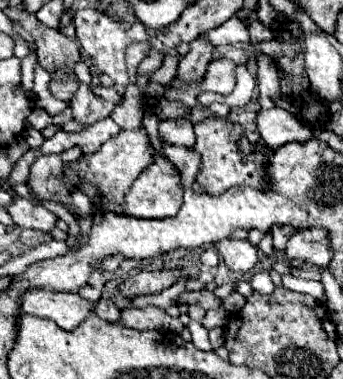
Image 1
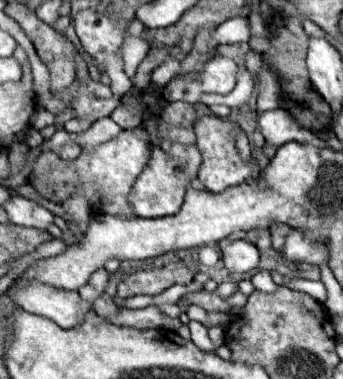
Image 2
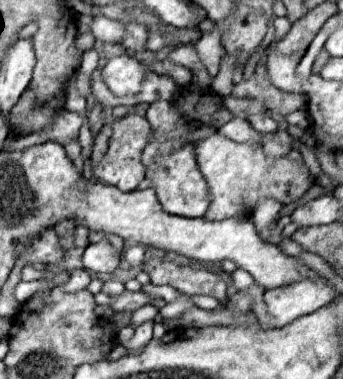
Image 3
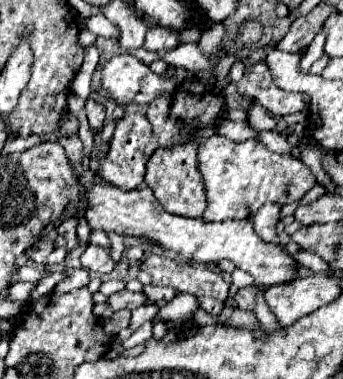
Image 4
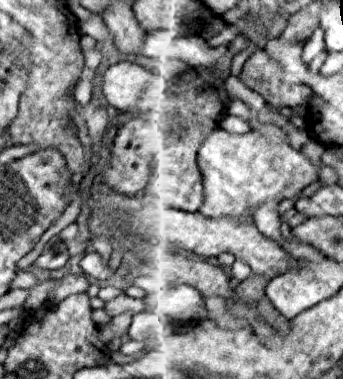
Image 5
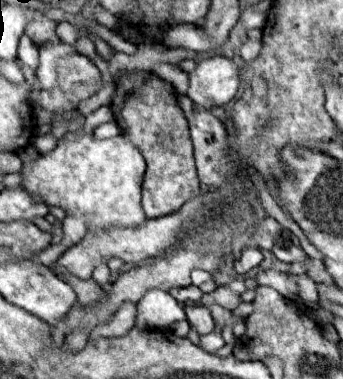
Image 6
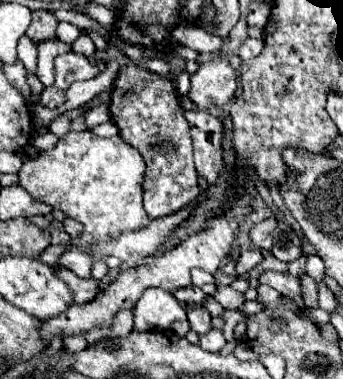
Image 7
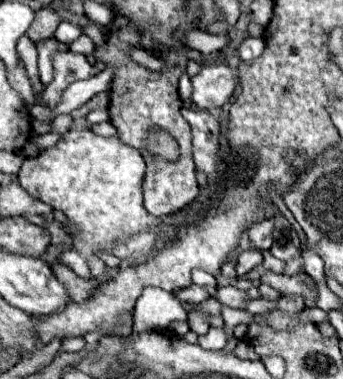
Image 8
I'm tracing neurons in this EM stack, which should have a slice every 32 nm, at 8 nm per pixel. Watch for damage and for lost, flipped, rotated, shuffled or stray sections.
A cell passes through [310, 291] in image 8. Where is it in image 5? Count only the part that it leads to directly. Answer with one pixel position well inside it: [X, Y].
[72, 284]

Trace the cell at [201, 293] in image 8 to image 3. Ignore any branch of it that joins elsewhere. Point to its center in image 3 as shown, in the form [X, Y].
[168, 294]

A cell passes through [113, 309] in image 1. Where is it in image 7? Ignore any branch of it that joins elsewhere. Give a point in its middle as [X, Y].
[83, 291]

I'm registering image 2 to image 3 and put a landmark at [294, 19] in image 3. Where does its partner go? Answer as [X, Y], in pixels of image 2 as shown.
[48, 19]

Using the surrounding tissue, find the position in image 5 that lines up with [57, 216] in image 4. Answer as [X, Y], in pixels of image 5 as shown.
[57, 222]

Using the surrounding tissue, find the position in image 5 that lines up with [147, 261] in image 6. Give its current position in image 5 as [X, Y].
[195, 255]

